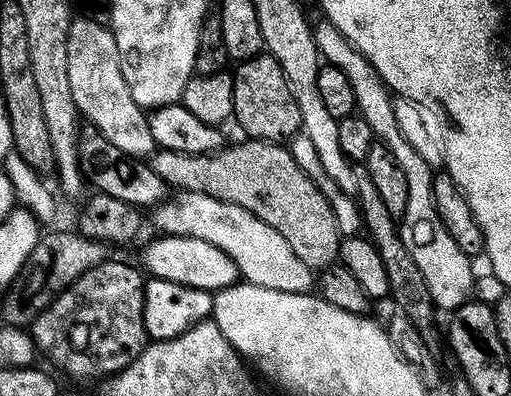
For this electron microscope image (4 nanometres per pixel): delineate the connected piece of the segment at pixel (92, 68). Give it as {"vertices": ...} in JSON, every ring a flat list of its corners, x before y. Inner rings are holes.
{"vertices":[[74,18,68,30,68,83,72,85,72,98,78,107,79,117,84,118,89,127,95,128,112,146,124,150,126,156,149,158,154,155,156,145,150,129,150,117,132,98,128,82,120,70,120,50,116,50,116,38,105,24,97,24,85,18]]}

